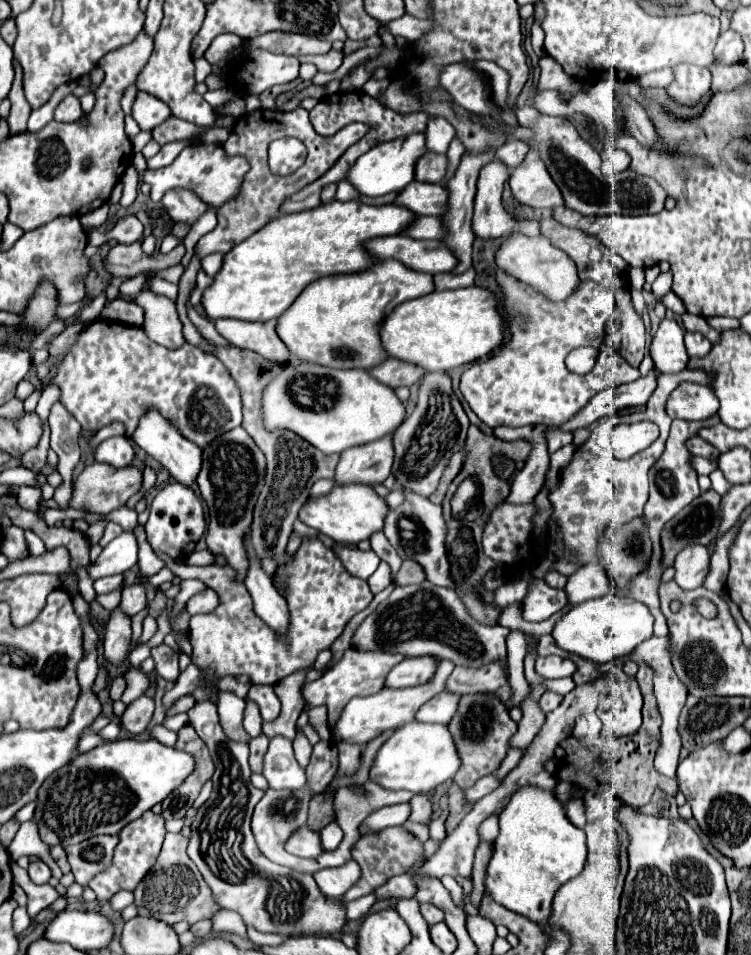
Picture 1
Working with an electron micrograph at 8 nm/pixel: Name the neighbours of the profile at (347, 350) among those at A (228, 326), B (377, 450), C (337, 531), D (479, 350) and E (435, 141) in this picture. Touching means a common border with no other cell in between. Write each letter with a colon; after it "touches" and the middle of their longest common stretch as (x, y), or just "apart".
A: touches (281, 338)
B: apart
C: apart
D: touches (391, 313)
E: apart

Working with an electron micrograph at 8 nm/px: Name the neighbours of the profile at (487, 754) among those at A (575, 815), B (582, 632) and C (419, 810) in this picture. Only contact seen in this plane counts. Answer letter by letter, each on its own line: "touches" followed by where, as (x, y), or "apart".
A: apart
B: apart
C: apart

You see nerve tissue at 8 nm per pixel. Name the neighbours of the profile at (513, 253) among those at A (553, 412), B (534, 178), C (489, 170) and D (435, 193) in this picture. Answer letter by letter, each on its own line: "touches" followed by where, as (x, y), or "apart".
A: touches (536, 289)
B: apart
C: touches (524, 234)
D: apart

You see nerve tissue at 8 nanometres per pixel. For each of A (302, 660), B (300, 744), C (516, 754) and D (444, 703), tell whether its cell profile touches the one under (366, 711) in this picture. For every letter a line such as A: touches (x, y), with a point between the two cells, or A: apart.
A: apart
B: apart
C: apart
D: touches (427, 701)

